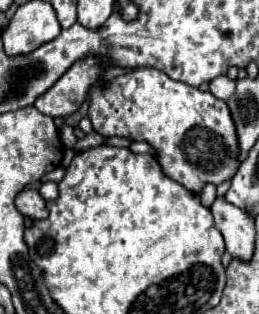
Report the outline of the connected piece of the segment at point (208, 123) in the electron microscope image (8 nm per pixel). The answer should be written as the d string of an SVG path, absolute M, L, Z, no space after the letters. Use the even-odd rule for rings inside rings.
M137 68L129 74L117 76L109 80L109 84L95 84L89 90L89 120L93 122L93 130L105 138L119 136L137 142L147 142L153 148L153 156L157 158L163 174L173 182L187 188L191 194L199 196L205 184L219 186L225 180L231 180L239 170L239 142L233 118L223 100L217 100L211 92L201 92L195 86L185 82L177 82L169 78L163 70L157 68ZM129 80L135 80L135 90L127 96L125 88Z

